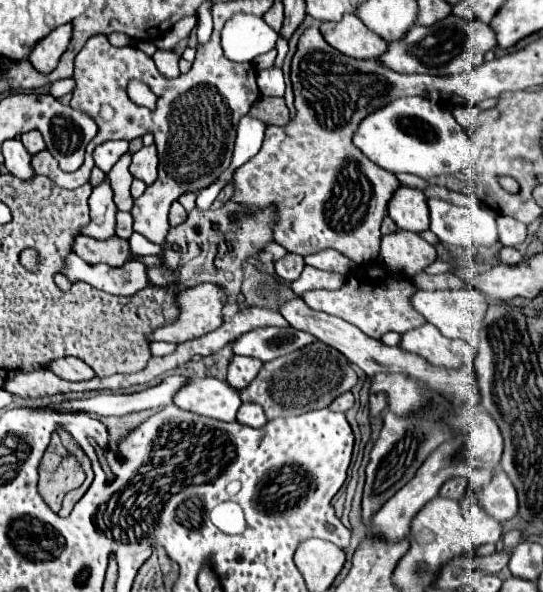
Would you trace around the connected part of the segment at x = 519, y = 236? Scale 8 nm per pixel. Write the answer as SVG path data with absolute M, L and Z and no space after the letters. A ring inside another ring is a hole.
M499 217L497 231L501 245L519 245L527 237L527 227L513 217Z

